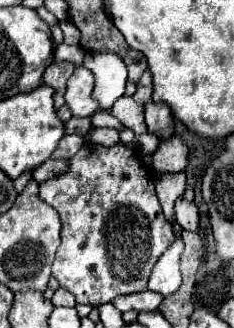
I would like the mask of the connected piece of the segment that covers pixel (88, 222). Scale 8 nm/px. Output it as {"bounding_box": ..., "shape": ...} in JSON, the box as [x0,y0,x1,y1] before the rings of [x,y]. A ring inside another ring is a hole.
{"bounding_box":[39,143,175,307],"shape":[[[85,143],[77,155],[67,161],[67,171],[39,185],[39,199],[51,205],[63,223],[61,245],[53,261],[53,277],[63,289],[71,291],[81,305],[99,307],[119,295],[147,291],[149,275],[159,257],[175,241],[173,225],[165,219],[155,193],[155,177],[135,157],[133,147],[117,143],[113,147]]]}

